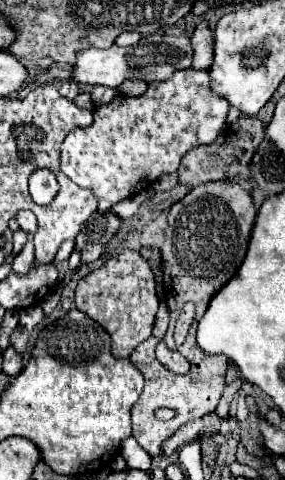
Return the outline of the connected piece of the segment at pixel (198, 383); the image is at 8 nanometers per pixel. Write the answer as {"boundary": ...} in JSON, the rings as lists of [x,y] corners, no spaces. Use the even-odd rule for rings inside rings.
{"boundary":[[[195,329],[189,331],[183,349],[175,349],[181,355],[185,355],[185,359],[191,363],[191,371],[187,375],[175,375],[169,369],[165,369],[157,359],[155,359],[155,345],[157,345],[157,337],[149,337],[145,343],[141,343],[133,355],[129,357],[135,367],[143,373],[145,377],[145,387],[143,393],[139,395],[137,403],[131,409],[131,421],[133,421],[133,437],[139,441],[139,445],[151,455],[151,457],[161,457],[163,455],[163,443],[173,437],[173,433],[183,427],[189,421],[201,419],[207,413],[213,413],[223,387],[225,387],[225,371],[227,371],[227,357],[223,355],[205,355],[201,353],[201,349],[195,343]],[[167,407],[167,409],[175,409],[177,415],[171,421],[159,421],[155,417],[155,411]]]}

